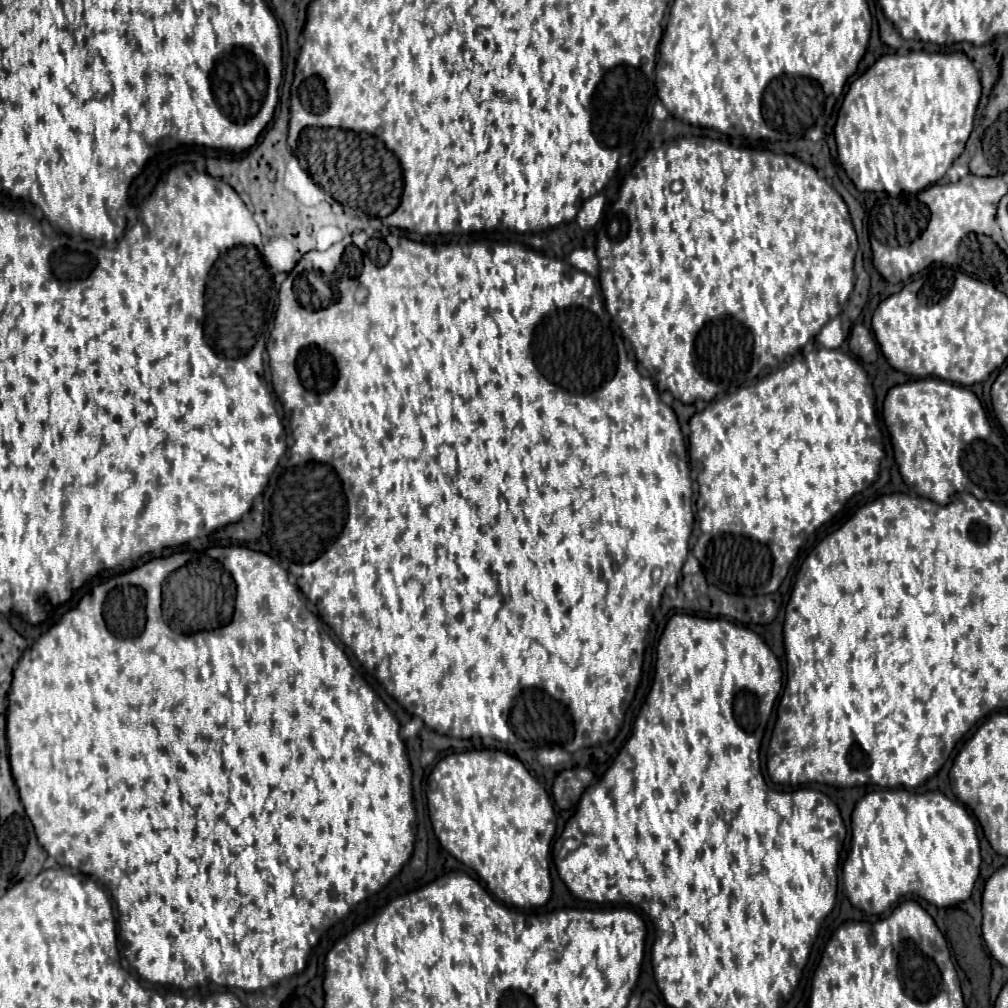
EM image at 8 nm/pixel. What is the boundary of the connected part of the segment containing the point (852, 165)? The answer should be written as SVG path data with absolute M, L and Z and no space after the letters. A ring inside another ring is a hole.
M910 51L906 55L882 55L880 59L876 59L876 63L872 67L868 67L860 77L856 77L842 101L842 107L838 111L838 119L834 125L834 135L836 135L836 145L838 145L838 161L844 167L846 175L852 179L852 183L860 189L860 191L886 191L890 195L898 195L900 191L904 193L920 193L922 189L934 185L952 165L952 161L964 151L966 139L972 131L972 123L974 123L974 113L976 113L976 105L980 99L980 75L974 67L974 63L962 53L928 53L928 51Z

